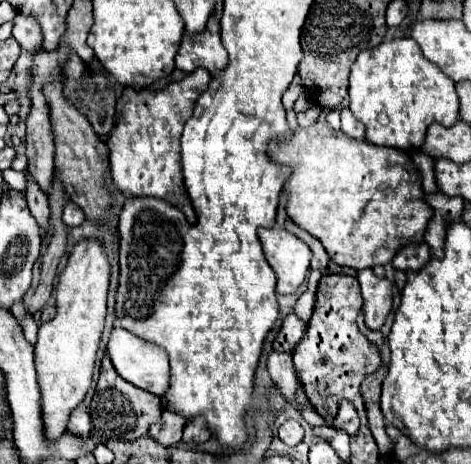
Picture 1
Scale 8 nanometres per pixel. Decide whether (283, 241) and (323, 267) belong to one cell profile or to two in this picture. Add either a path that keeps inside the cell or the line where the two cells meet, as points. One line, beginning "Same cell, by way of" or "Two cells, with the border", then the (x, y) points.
Two cells, with the border (284, 227), (289, 232), (295, 234), (297, 238), (303, 240), (311, 249), (312, 260), (310, 270)

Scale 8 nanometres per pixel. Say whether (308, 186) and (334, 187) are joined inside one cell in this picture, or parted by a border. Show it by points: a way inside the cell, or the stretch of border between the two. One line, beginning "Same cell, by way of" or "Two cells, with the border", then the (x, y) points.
Same cell, by way of (321, 186)

